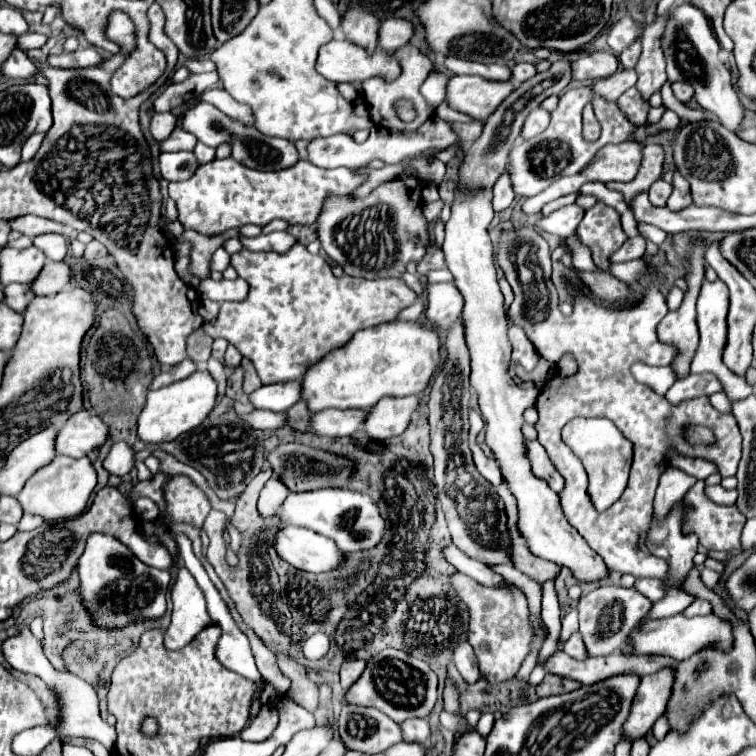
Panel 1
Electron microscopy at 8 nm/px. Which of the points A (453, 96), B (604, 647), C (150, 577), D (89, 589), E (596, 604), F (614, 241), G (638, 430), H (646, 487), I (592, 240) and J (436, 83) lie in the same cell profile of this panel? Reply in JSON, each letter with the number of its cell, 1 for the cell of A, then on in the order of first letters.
{"A":1,"B":2,"C":3,"D":3,"E":2,"F":4,"G":5,"H":5,"I":4,"J":6}

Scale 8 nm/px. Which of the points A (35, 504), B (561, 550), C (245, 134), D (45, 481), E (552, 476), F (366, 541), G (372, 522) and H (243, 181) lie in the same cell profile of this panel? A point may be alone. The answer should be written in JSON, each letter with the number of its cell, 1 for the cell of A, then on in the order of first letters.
{"A":1,"B":2,"C":3,"D":1,"E":4,"F":5,"G":5,"H":6}

